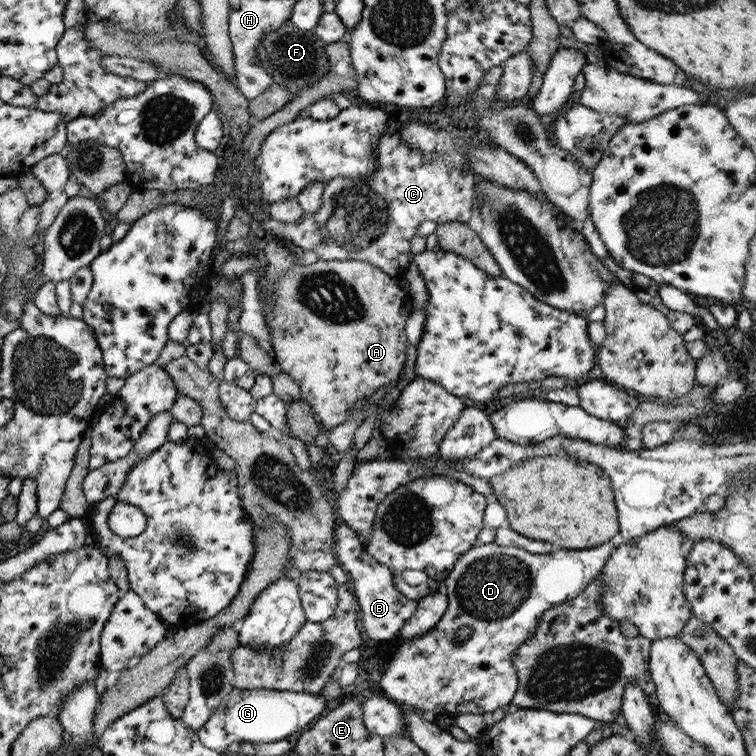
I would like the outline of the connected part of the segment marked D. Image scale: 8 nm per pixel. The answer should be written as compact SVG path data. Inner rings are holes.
M605 542L585 550L552 548L545 553L531 554L515 546L497 546L495 543L474 544L466 550L446 574L442 589L447 606L435 626L413 640L405 640L396 646L380 686L391 701L417 710L429 710L434 715L485 714L502 706L510 706L518 680L511 658L521 642L529 638L537 628L539 616L559 602L565 602L578 594L597 576L615 549L615 542ZM469 626L469 637L453 647L452 634L461 627Z

